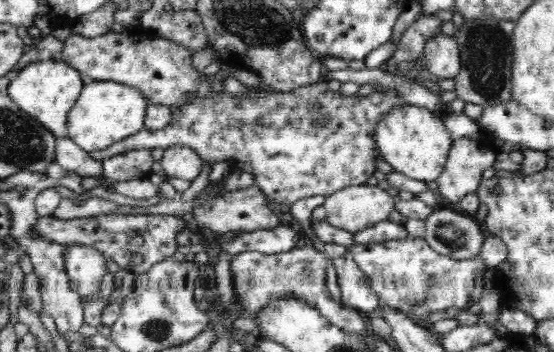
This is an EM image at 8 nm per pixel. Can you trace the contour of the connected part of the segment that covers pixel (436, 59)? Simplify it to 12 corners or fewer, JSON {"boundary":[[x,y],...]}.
{"boundary":[[441,30],[425,42],[417,60],[436,77],[454,79],[461,49]]}

